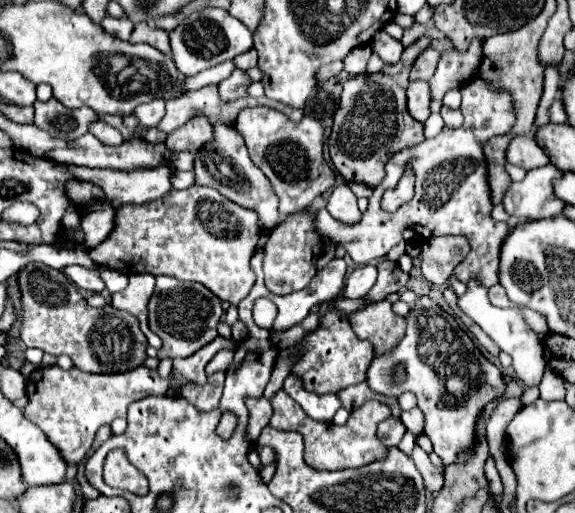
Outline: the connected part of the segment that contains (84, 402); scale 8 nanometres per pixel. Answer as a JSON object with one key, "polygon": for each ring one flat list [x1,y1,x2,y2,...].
{"polygon":[[58,365,40,367,34,369,26,379,28,405,24,407,24,415,32,423,36,423,44,431,44,435,48,435,48,441,60,451,60,455,64,455,64,461,68,465,74,465,80,463,92,447,98,427,112,423,116,417,126,417,126,409,132,401,144,399,148,395,166,395,172,383,174,373,164,379,156,369,148,369,144,365,126,373,112,375,86,373,78,367,72,367,68,371]]}

